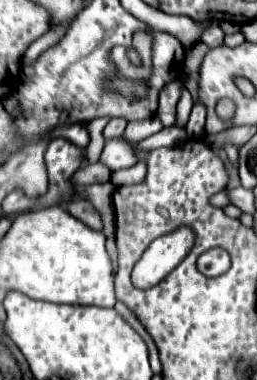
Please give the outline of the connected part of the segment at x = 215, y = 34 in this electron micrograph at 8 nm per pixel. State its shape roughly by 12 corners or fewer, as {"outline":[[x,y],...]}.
{"outline":[[219,23],[211,25],[201,33],[201,41],[209,47],[223,43]]}

